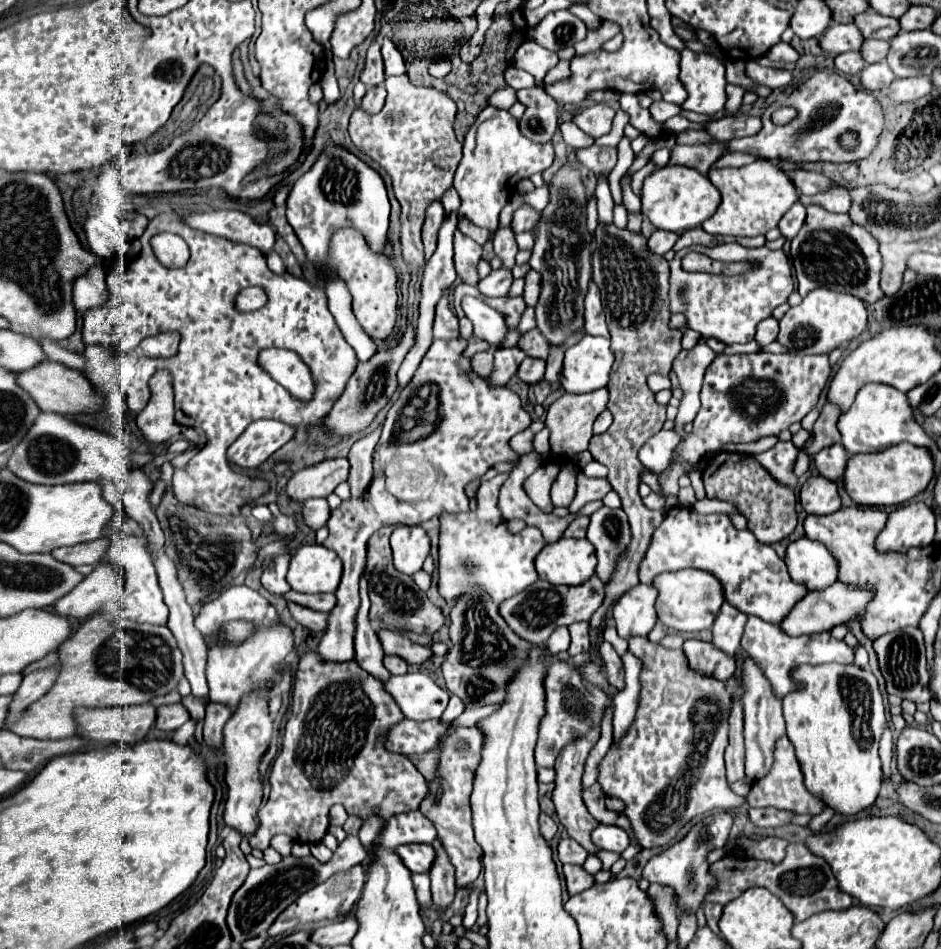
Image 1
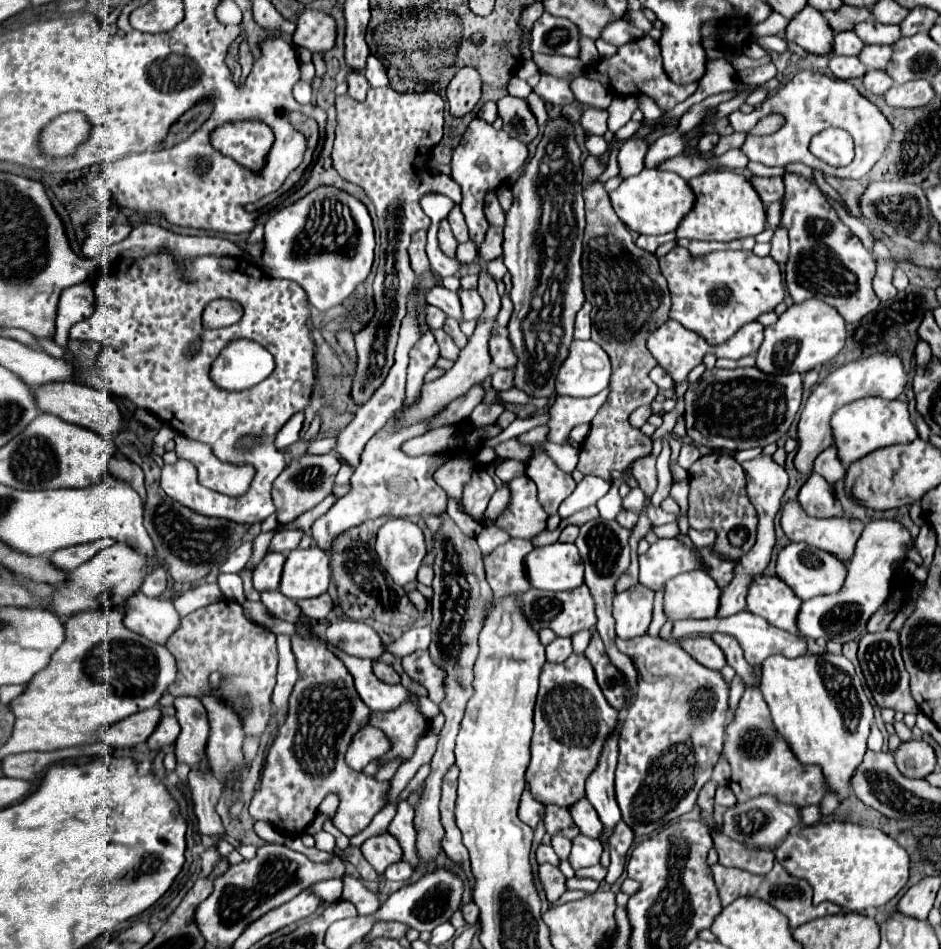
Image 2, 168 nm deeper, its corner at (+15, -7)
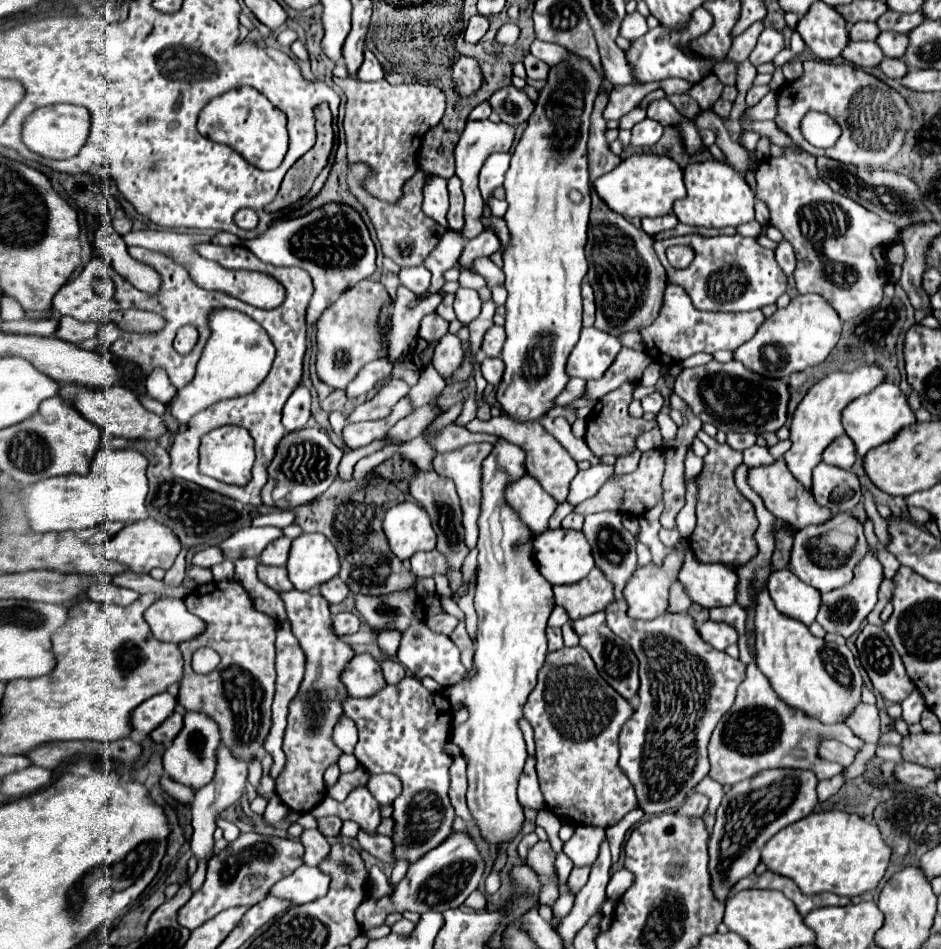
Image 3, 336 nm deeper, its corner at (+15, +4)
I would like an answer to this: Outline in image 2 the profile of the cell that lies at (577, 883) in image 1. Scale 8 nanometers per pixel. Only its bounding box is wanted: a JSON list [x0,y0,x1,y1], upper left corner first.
[538,863,566,903]

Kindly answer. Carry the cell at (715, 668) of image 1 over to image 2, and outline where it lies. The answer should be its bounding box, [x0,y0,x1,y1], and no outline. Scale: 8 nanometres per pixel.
[680,637,726,671]

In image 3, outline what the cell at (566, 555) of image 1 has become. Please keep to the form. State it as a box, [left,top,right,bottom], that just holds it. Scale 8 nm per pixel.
[532,528,594,584]

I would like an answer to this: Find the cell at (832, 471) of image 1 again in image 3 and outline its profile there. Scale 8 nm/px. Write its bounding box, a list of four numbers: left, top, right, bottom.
[822,434,856,470]

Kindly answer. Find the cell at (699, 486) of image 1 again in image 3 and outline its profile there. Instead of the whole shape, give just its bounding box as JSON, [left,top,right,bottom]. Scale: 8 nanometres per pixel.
[678,538,738,608]

